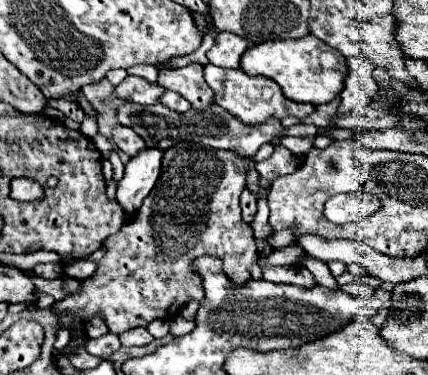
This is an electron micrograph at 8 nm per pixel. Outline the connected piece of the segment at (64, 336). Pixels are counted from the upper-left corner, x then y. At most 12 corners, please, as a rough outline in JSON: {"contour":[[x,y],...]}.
{"contour":[[58,323],[54,348],[61,352],[71,340],[70,331]]}

